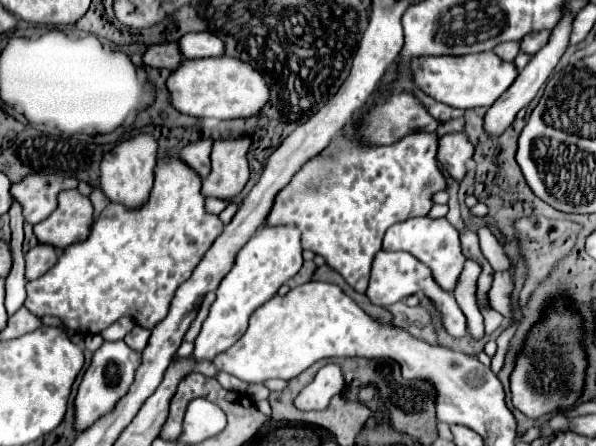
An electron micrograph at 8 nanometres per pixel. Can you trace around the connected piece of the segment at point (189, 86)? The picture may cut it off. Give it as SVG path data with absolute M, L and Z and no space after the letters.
M227 56L181 62L181 66L169 74L167 90L169 102L177 112L193 118L217 118L217 120L255 116L269 98L269 86L265 78L249 64Z

